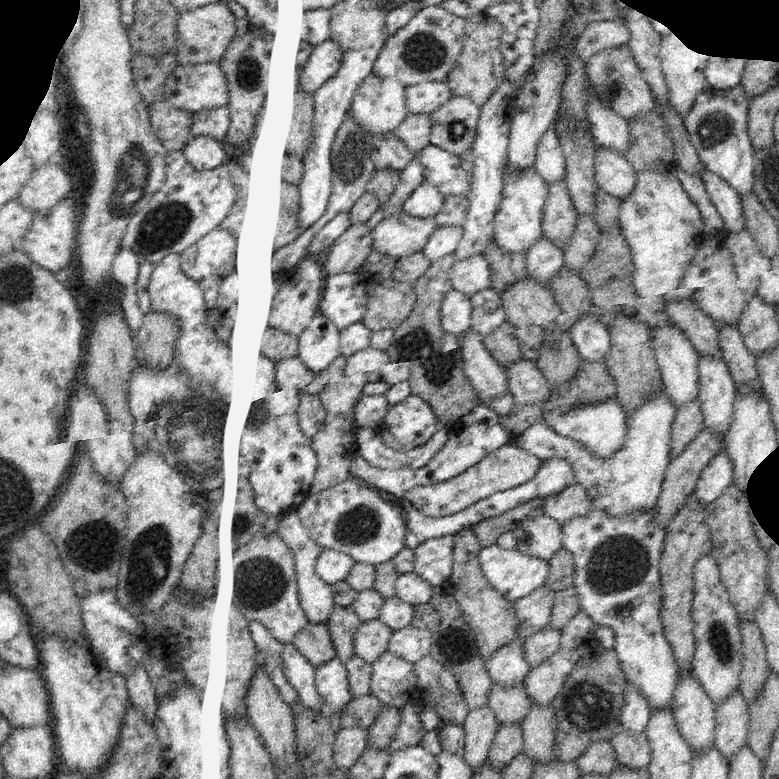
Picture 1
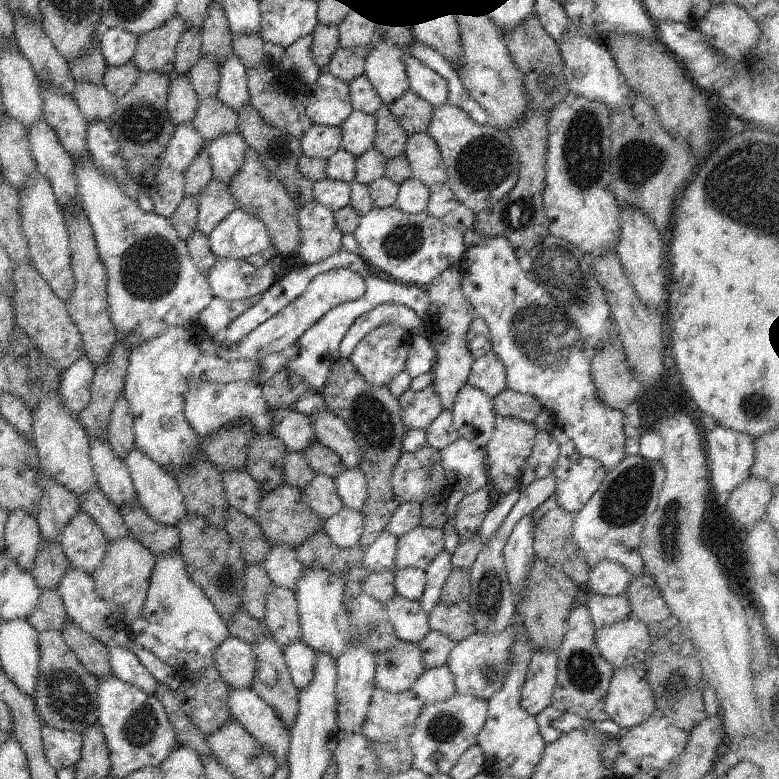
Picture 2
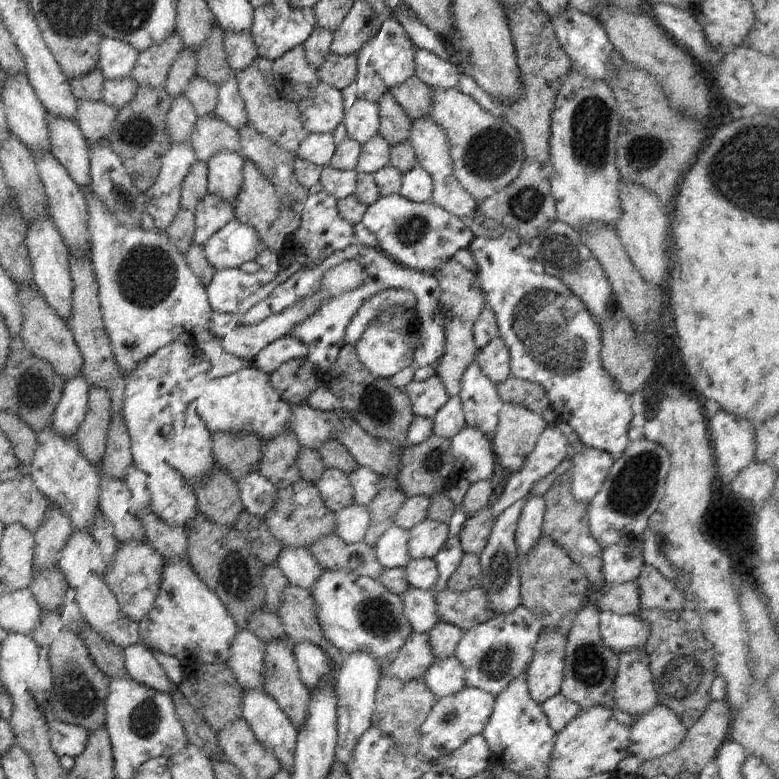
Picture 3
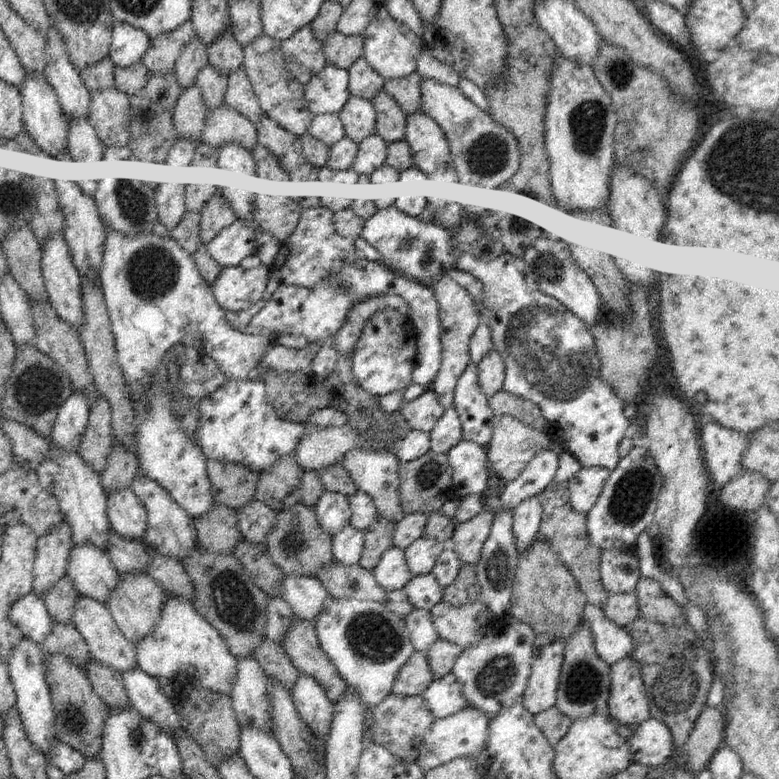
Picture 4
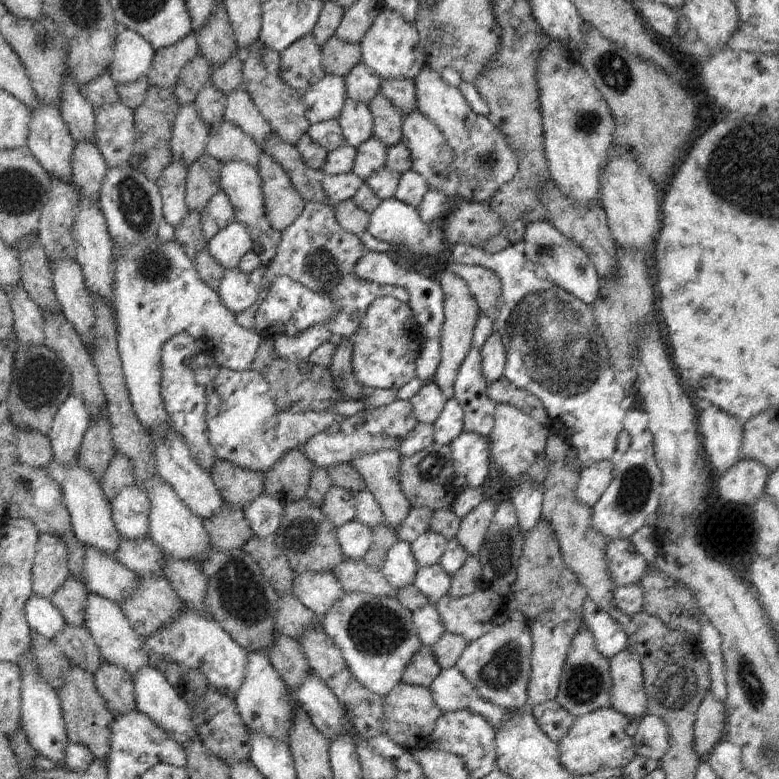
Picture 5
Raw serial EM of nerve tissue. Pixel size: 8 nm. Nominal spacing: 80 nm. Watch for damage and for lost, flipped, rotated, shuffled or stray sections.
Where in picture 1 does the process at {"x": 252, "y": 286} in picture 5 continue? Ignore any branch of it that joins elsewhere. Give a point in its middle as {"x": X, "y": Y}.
{"x": 538, "y": 536}

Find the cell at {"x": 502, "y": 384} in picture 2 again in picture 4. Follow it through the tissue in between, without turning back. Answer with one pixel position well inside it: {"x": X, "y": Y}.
{"x": 492, "y": 372}

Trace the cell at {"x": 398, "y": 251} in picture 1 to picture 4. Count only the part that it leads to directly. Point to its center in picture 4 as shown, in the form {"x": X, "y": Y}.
{"x": 422, "y": 557}

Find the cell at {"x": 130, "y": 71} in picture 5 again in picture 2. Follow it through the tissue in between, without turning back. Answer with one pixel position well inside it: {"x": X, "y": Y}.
{"x": 119, "y": 47}

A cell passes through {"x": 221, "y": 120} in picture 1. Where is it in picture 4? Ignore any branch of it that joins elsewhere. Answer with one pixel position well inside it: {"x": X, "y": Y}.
{"x": 621, "y": 609}

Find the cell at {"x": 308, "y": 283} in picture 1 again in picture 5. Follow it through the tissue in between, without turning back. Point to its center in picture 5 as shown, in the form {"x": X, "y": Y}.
{"x": 517, "y": 440}

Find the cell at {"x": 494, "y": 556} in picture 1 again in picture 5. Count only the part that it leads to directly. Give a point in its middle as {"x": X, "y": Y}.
{"x": 231, "y": 243}

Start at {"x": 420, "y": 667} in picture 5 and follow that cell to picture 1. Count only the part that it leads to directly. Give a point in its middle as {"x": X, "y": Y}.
{"x": 453, "y": 125}

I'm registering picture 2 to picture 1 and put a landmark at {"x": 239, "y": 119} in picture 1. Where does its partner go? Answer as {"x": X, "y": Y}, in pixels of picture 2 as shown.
{"x": 578, "y": 622}

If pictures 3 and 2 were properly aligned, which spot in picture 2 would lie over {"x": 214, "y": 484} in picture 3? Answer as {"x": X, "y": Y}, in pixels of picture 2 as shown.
{"x": 209, "y": 493}

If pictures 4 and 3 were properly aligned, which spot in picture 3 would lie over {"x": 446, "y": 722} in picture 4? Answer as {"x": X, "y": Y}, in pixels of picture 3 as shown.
{"x": 452, "y": 705}

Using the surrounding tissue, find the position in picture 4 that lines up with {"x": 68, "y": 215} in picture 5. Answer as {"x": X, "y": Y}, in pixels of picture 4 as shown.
{"x": 67, "y": 223}

